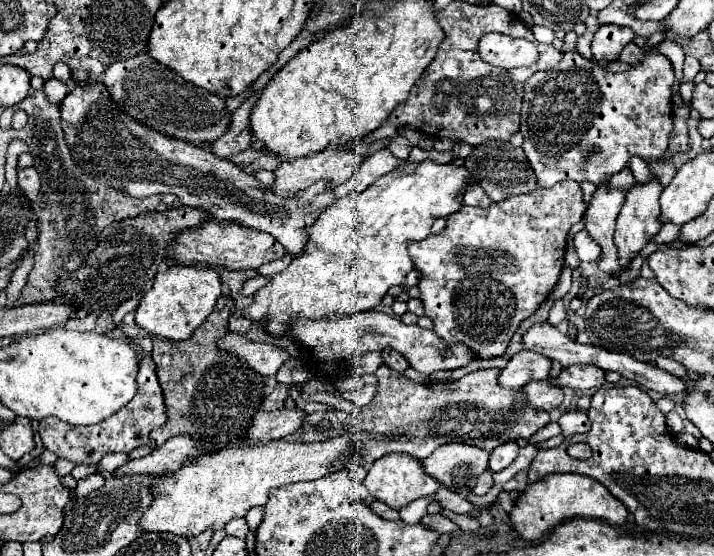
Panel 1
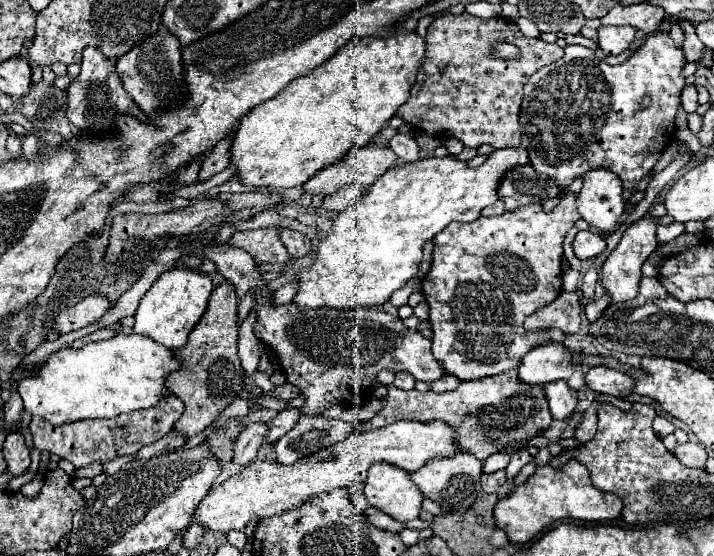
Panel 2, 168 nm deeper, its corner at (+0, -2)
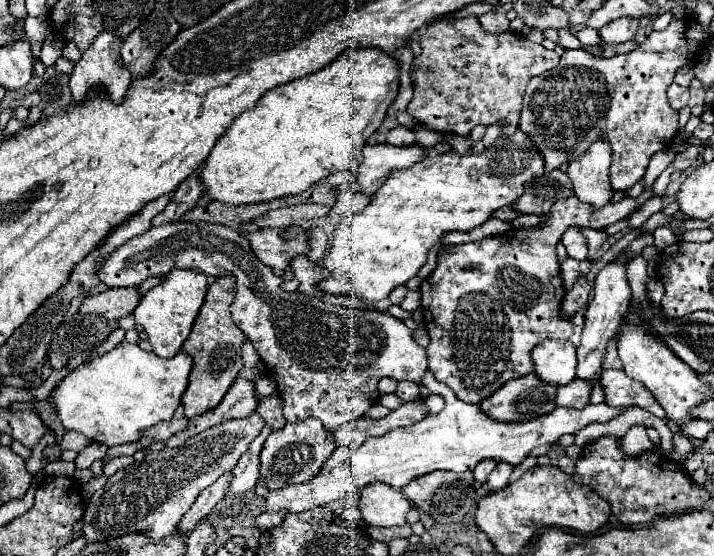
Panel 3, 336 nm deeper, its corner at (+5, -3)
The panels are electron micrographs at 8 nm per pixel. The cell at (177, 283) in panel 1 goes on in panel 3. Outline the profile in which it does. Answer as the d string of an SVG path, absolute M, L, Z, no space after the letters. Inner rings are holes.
M175 269L165 277L163 283L159 283L157 287L153 287L149 293L143 295L133 317L135 317L135 323L141 325L143 331L147 333L155 355L163 359L171 359L181 351L185 339L191 333L193 321L205 301L205 293L207 293L207 277L203 273L191 271L191 269L187 271Z

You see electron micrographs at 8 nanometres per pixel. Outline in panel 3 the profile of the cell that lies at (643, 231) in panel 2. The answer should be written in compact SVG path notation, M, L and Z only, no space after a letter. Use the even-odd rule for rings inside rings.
M611 261L607 263L597 279L595 279L595 289L593 289L593 299L587 305L585 311L585 325L581 333L581 345L577 347L577 379L599 379L603 373L603 359L605 359L605 349L607 343L615 337L619 325L623 323L627 309L629 309L629 299L631 299L631 289L625 277L625 267L627 261Z

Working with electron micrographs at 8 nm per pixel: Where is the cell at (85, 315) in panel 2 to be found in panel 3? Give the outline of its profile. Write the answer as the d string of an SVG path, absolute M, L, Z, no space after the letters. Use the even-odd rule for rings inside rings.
M117 287L107 289L97 295L85 297L81 305L81 313L97 313L105 319L121 319L125 315L131 315L135 307L139 305L139 287Z

